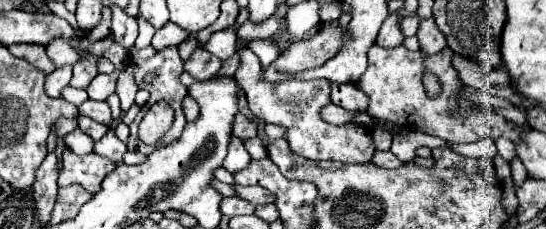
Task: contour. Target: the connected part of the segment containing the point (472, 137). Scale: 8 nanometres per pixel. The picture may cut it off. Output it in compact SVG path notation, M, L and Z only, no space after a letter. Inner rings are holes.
M373 44L369 48L369 66L355 84L369 98L367 114L381 122L391 122L397 126L405 124L407 128L437 136L453 144L477 142L487 136L495 140L505 136L511 142L517 142L521 132L513 122L507 122L501 114L495 114L489 104L477 104L459 94L459 90L465 88L465 84L459 80L451 56L453 52L449 48L445 48L443 54L435 54L435 58L431 58L431 56L423 56L421 50L411 52L405 46L381 48ZM423 70L429 70L439 78L441 92L435 98L427 96L427 90L423 88Z

